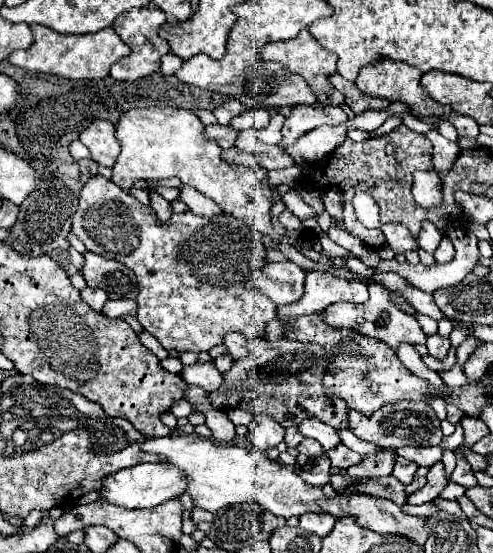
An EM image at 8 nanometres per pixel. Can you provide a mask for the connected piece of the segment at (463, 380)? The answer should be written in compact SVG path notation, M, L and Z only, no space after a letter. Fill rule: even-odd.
M454 364L454 368L452 370L448 370L446 372L440 372L440 378L444 380L444 384L446 386L466 386L466 384L472 384L466 376L464 376L464 370L458 366L458 364Z

